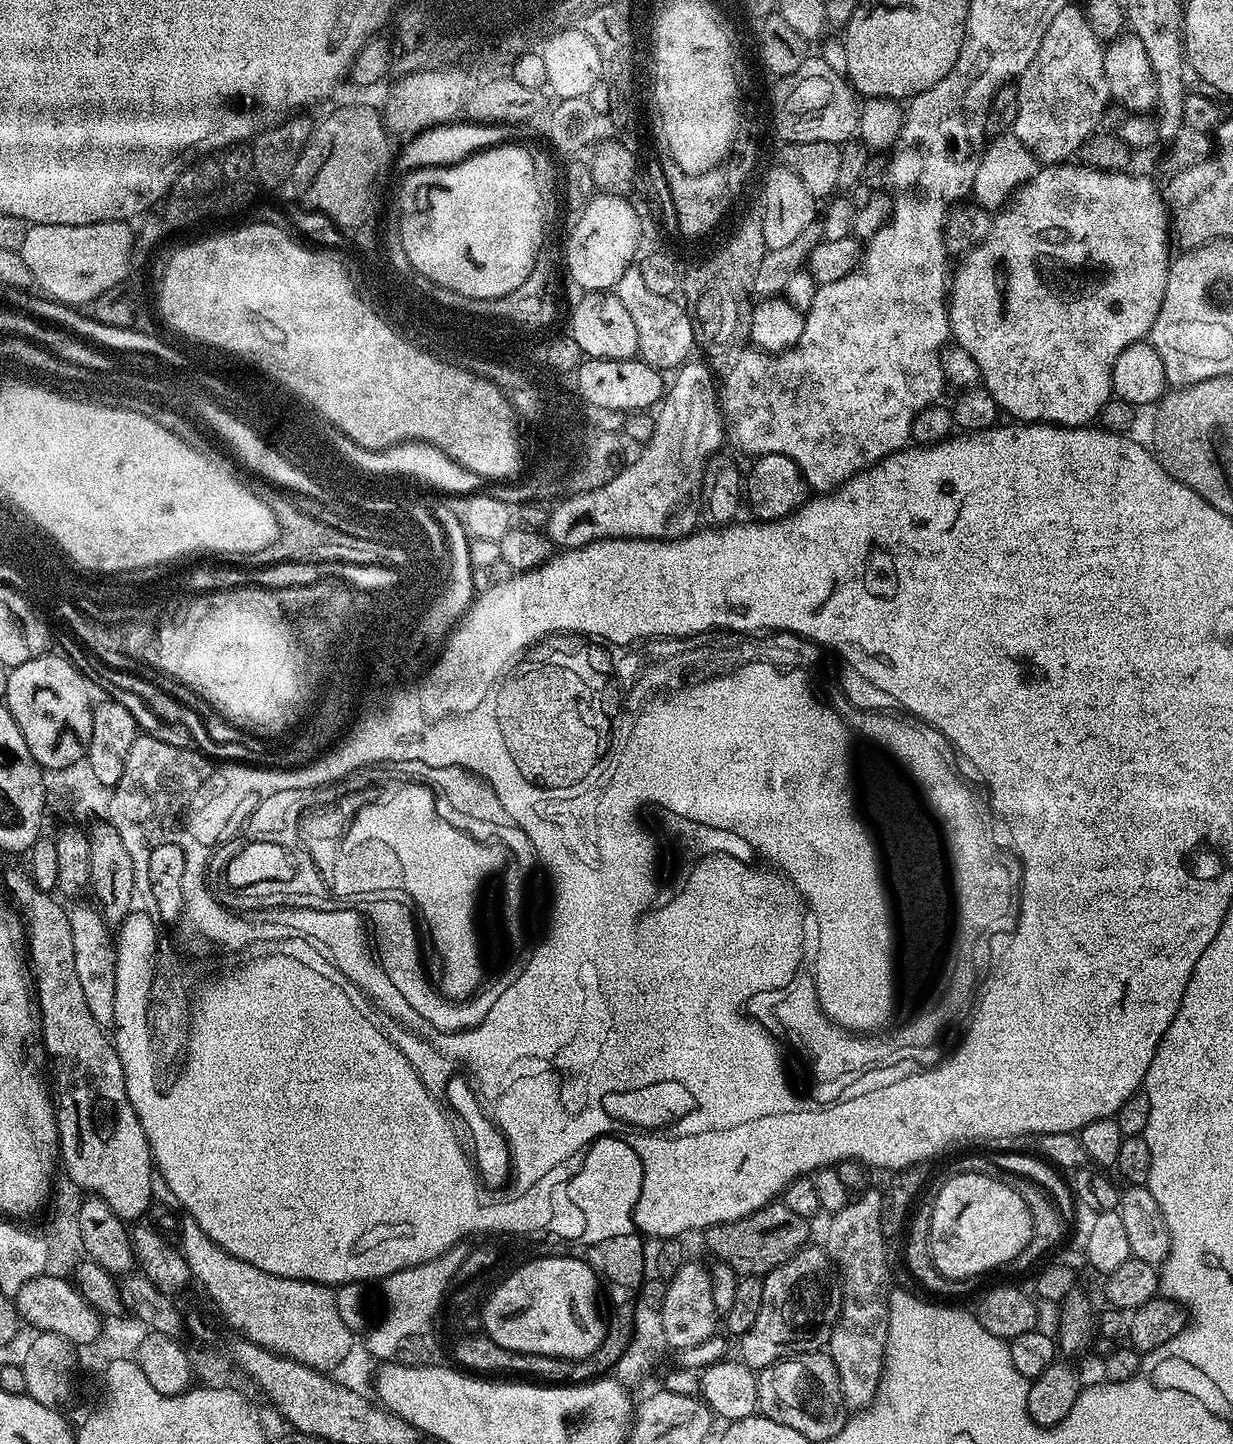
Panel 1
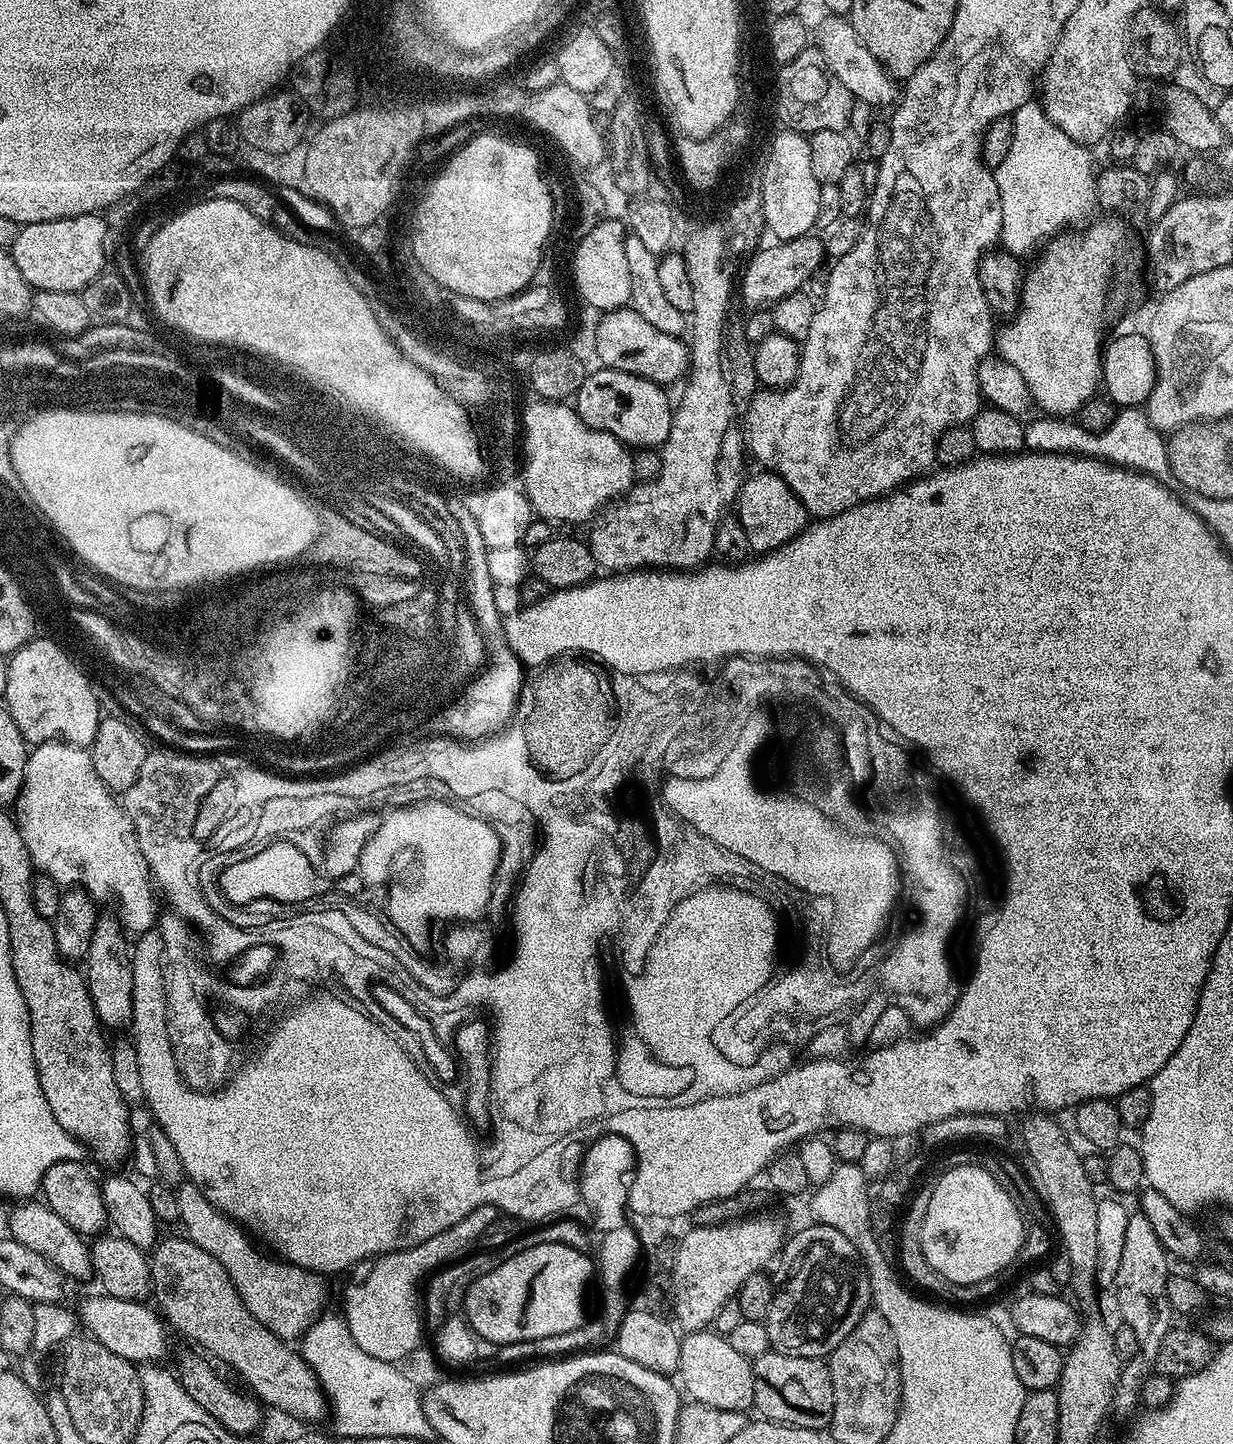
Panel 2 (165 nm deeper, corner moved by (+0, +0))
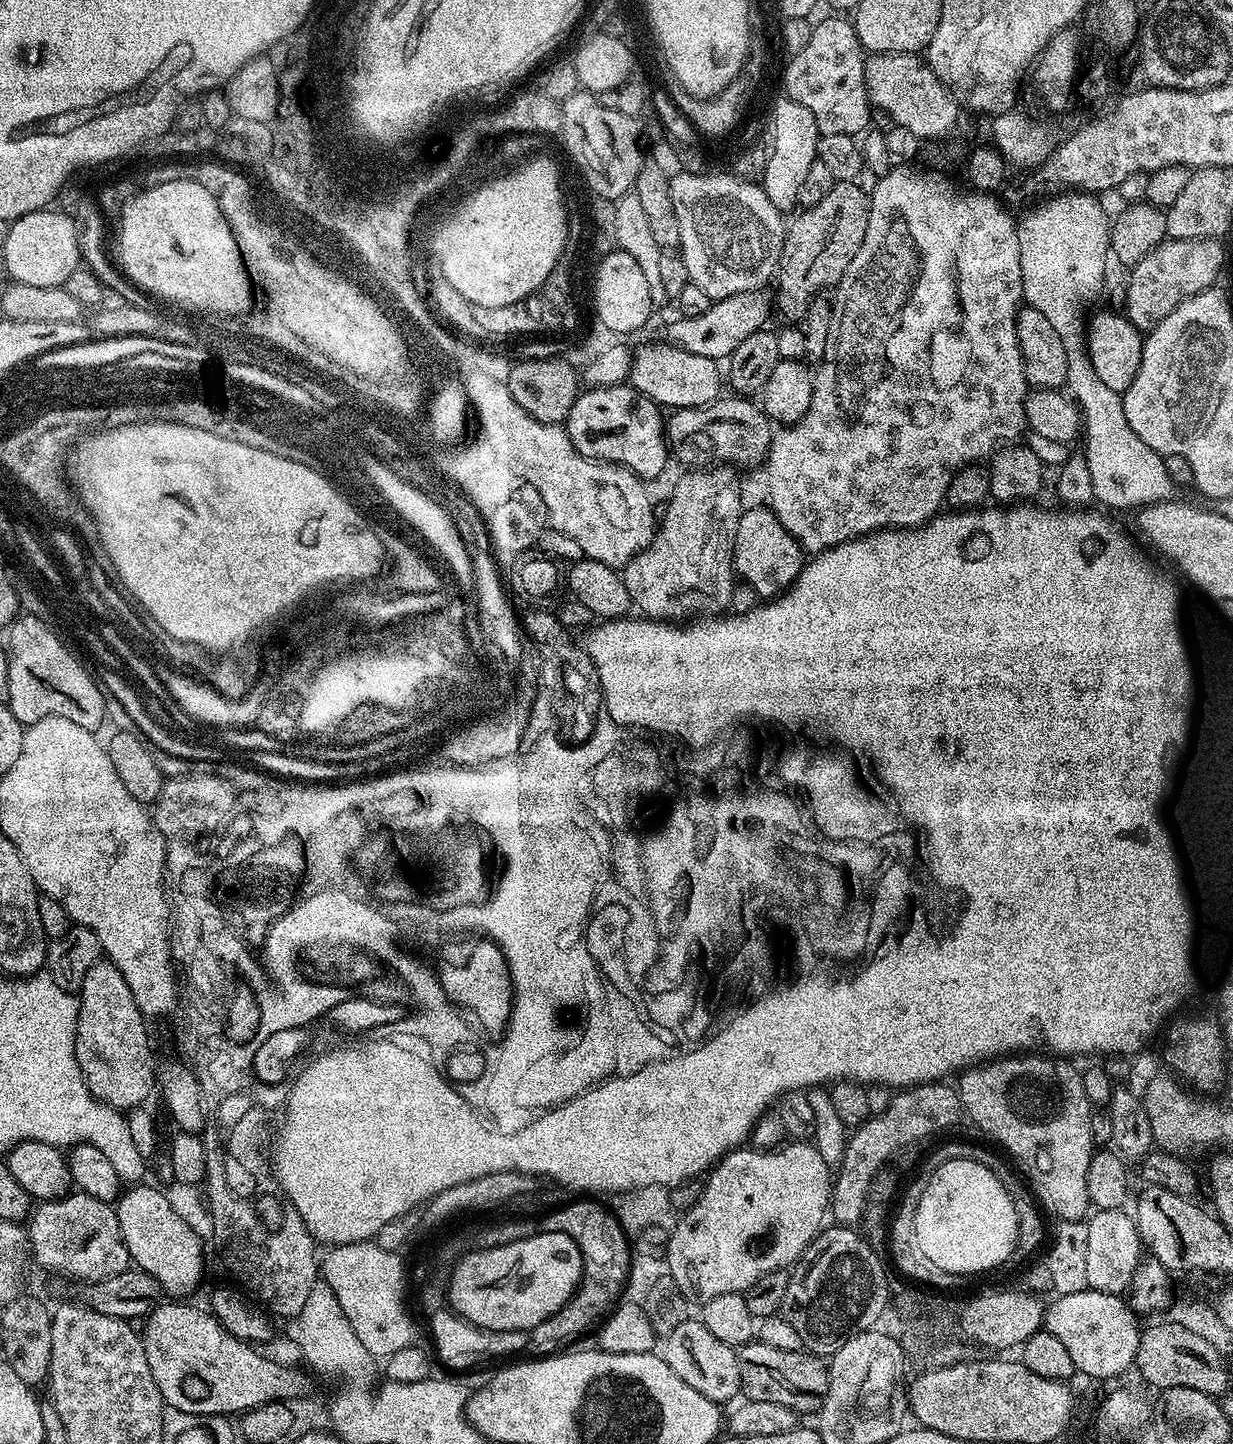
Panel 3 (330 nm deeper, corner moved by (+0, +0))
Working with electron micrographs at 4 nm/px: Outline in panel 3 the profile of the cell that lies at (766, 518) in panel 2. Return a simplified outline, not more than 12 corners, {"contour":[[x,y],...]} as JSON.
{"contour":[[771,507],[741,511],[734,571],[783,596],[806,553]]}

